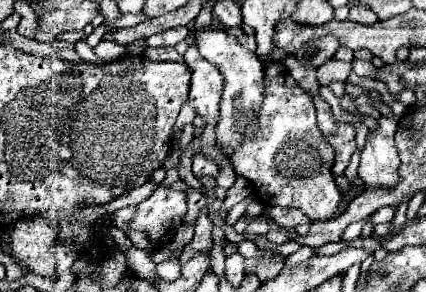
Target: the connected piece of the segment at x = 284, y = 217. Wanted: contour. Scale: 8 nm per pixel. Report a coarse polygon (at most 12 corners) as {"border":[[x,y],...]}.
{"border":[[274,206],[268,210],[276,224],[296,228],[311,224],[296,208]]}

